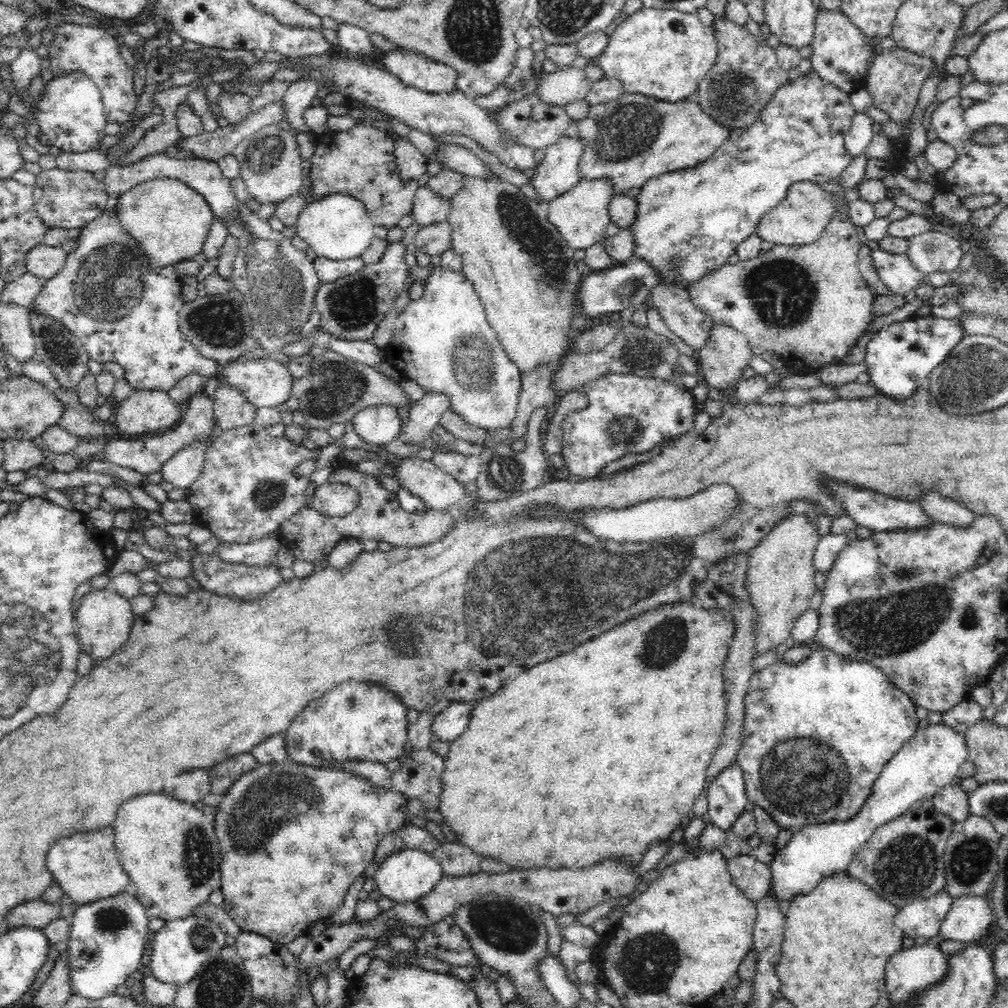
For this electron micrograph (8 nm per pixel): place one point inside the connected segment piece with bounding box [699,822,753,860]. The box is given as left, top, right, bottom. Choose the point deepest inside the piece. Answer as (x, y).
(711, 838)

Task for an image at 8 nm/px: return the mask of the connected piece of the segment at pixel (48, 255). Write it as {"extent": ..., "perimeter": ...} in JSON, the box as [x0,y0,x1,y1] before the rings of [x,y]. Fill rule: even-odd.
{"extent":[26,242,67,280],"perimeter":[[[45,242],[26,253],[27,272],[48,280],[64,268],[67,254],[62,247],[48,246]]]}

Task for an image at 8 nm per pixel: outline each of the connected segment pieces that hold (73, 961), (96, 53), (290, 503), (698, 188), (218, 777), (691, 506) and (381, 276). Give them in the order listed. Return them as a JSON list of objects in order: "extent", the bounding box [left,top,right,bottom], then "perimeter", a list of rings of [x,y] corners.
[{"extent":[64,891,150,1000],"perimeter":[[[125,891],[79,905],[64,946],[69,954],[70,983],[74,995],[90,1000],[104,999],[114,995],[118,986],[125,984],[128,977],[139,971],[150,932],[149,918],[138,898]]]},{"extent":[49,22,139,124],"perimeter":[[[66,22],[54,30],[55,38],[49,46],[49,70],[55,78],[68,75],[69,72],[78,70],[84,72],[88,79],[94,81],[104,107],[107,122],[128,124],[134,116],[134,109],[139,96],[134,92],[134,71],[126,65],[118,48],[118,41],[106,29],[79,26]]]},{"extent":[187,422,322,544],"perimeter":[[[259,422],[250,426],[232,428],[222,431],[214,440],[214,444],[205,450],[205,464],[198,480],[188,488],[192,494],[187,498],[190,502],[197,524],[211,530],[220,544],[246,544],[272,532],[278,532],[285,520],[292,518],[300,509],[307,505],[306,488],[310,484],[307,476],[301,476],[294,469],[309,459],[317,460],[322,448],[308,450],[302,445],[292,444],[285,437],[274,437]]]},{"extent":[630,70,857,289],"perimeter":[[[810,70],[808,75],[801,75],[794,82],[784,84],[776,93],[770,98],[770,102],[764,106],[764,110],[760,112],[760,118],[756,120],[755,124],[748,126],[748,128],[736,128],[730,133],[730,138],[725,140],[720,148],[710,157],[696,164],[692,168],[683,168],[674,172],[666,172],[648,180],[641,188],[640,194],[637,196],[638,210],[636,213],[636,222],[630,226],[632,231],[633,243],[635,244],[636,258],[645,260],[657,272],[659,282],[661,284],[669,284],[669,286],[677,286],[676,282],[682,282],[682,288],[688,289],[688,286],[700,282],[708,272],[722,268],[724,264],[728,263],[728,257],[736,253],[738,244],[746,240],[748,236],[757,233],[757,228],[762,221],[762,217],[771,209],[774,208],[781,200],[784,200],[788,189],[798,182],[812,181],[816,184],[823,185],[828,182],[836,182],[841,177],[844,169],[851,163],[853,159],[845,147],[845,136],[850,130],[854,115],[857,113],[854,106],[850,103],[852,94],[846,93],[834,85],[820,79],[820,75],[815,70]]]},{"extent":[207,752,259,796],"perimeter":[[[251,752],[232,756],[207,770],[211,780],[211,793],[223,796],[242,776],[258,766],[259,762]]]},{"extent":[578,486,736,542],"perimeter":[[[712,486],[686,500],[648,500],[626,510],[596,510],[578,518],[590,532],[600,538],[610,538],[616,542],[648,542],[668,536],[698,536],[700,532],[720,526],[720,520],[728,518],[734,508],[736,490],[730,486]]]},{"extent":[313,242,408,341],"perimeter":[[[388,242],[388,248],[378,262],[365,265],[360,272],[348,278],[321,282],[313,306],[313,310],[320,314],[319,330],[342,340],[372,341],[379,321],[394,306],[408,278],[405,254],[406,249],[401,242]]]}]

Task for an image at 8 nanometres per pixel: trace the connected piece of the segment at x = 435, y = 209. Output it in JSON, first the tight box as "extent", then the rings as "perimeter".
{"extent":[411,184,451,227],"perimeter":[[[425,184],[416,191],[411,216],[420,227],[446,222],[451,211],[451,204],[450,198],[442,198],[434,194]]]}

